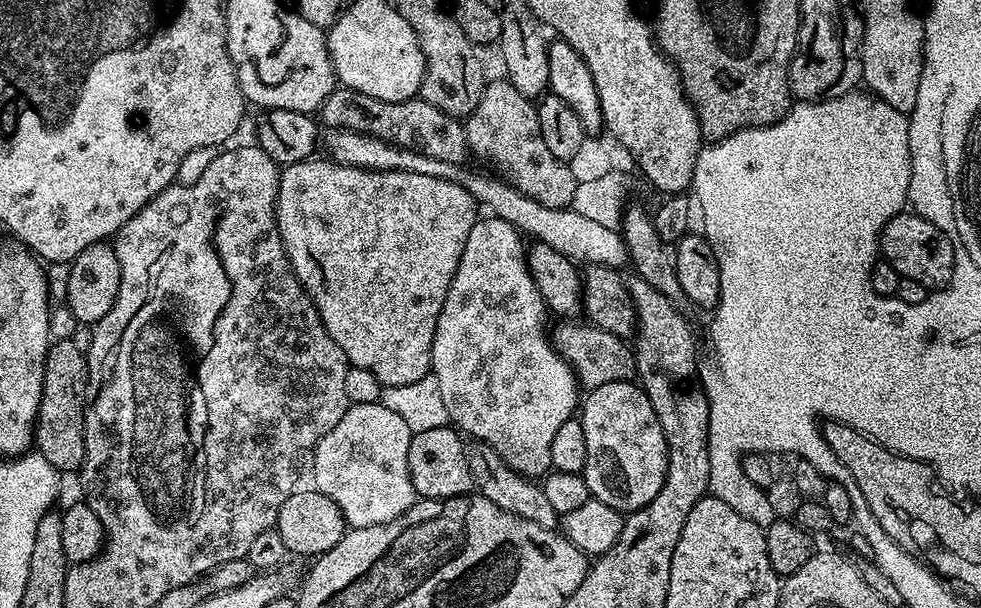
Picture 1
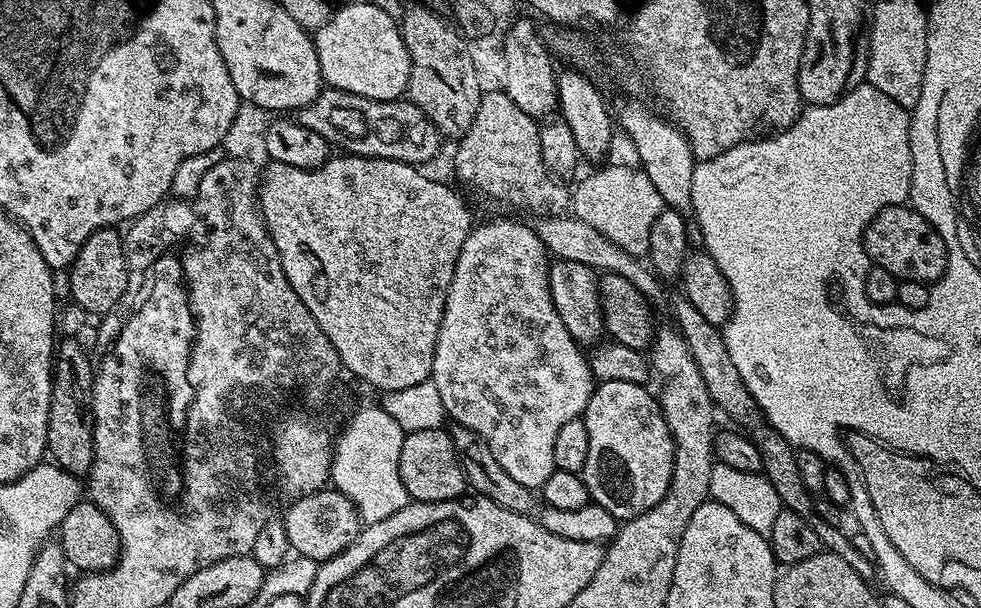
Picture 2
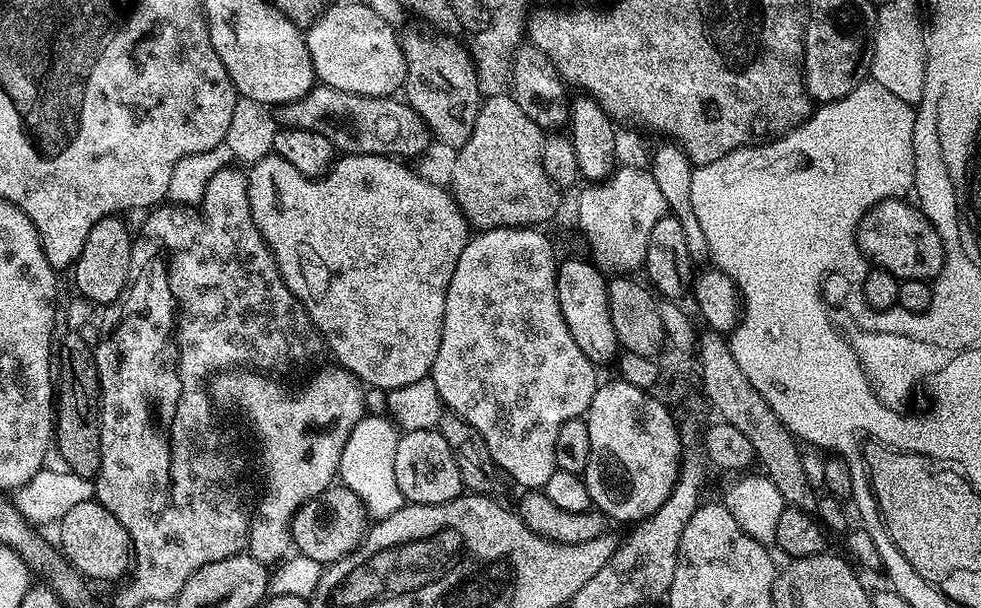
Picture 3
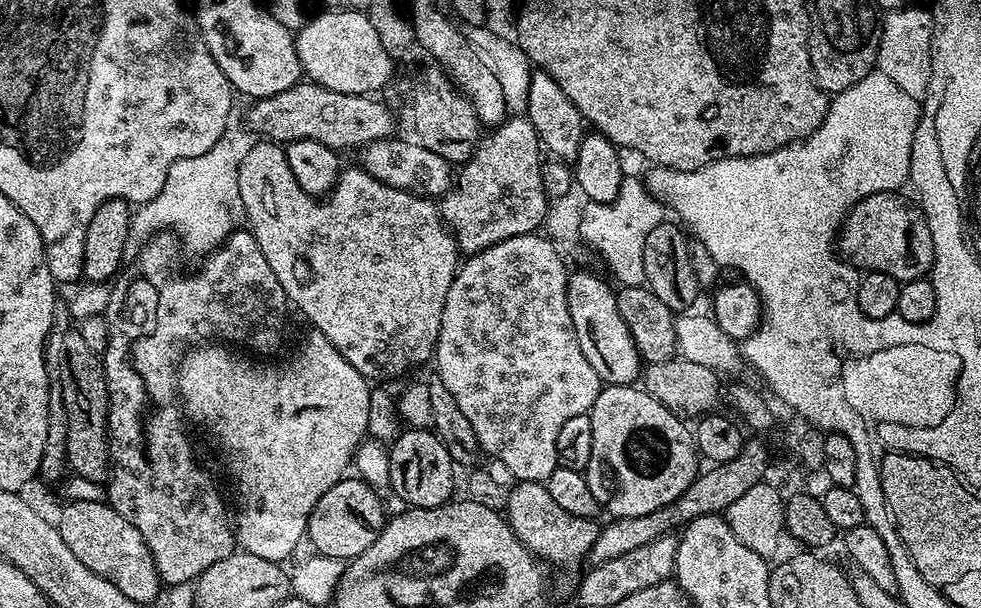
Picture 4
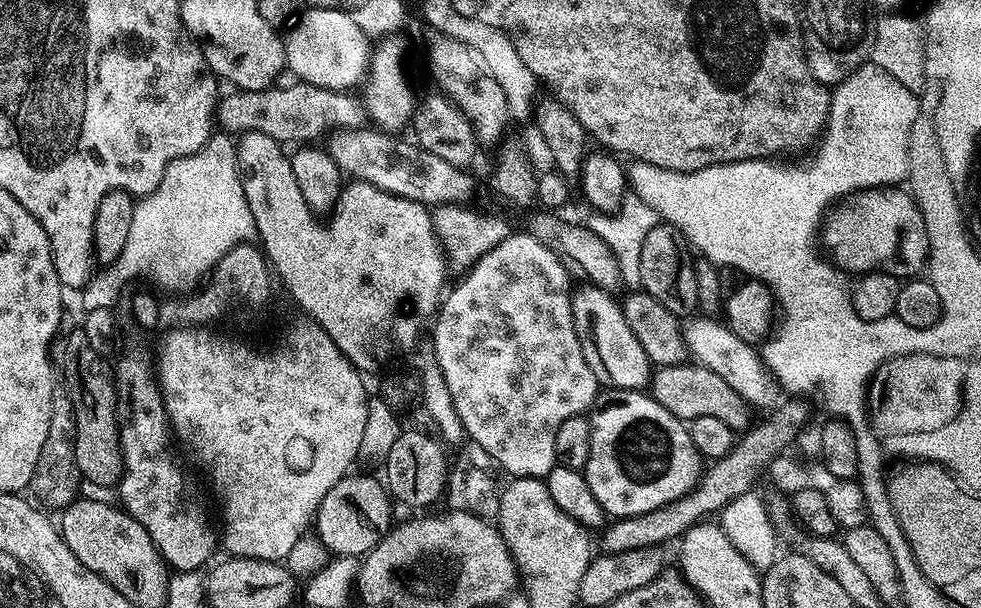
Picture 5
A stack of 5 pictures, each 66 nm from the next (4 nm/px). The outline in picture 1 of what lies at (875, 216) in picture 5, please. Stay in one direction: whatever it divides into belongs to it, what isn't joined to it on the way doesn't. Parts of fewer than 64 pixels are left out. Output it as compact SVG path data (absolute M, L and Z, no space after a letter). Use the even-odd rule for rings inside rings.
M905 210L900 215L890 218L890 222L886 222L886 226L880 232L878 252L887 264L894 266L900 277L918 282L929 290L947 288L952 283L956 259L950 238L946 238L946 234L938 230L938 226L911 211Z

